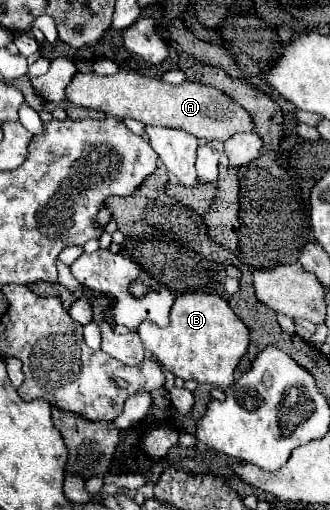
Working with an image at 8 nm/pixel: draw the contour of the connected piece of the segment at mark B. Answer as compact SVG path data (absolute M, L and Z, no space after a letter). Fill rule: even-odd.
M203 292L177 296L167 328L143 322L137 334L145 350L153 352L169 372L183 380L197 380L217 388L229 388L233 384L233 372L249 348L249 330L237 320L229 304L219 296Z

